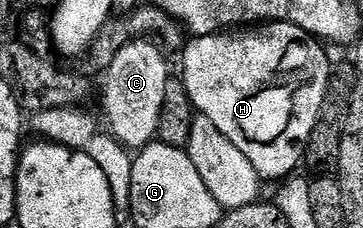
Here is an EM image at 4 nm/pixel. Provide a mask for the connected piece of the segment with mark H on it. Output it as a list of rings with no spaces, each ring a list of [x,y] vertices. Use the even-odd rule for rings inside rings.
[[[265,22],[248,30],[226,30],[216,36],[193,36],[179,56],[179,79],[184,82],[194,109],[211,118],[215,130],[255,166],[262,181],[281,182],[298,171],[311,130],[315,130],[315,122],[321,117],[331,71],[325,48],[326,45],[307,30],[280,22]]]

